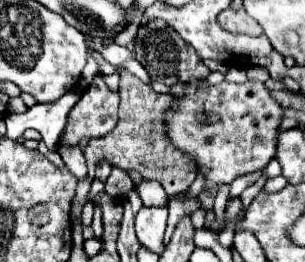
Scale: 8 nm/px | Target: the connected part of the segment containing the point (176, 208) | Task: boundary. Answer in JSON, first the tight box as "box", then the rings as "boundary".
{"box":[164,200,202,244],"boundary":[[[170,200],[170,204],[168,204],[170,218],[168,218],[168,226],[166,226],[166,238],[164,238],[164,242],[166,242],[166,244],[170,242],[170,236],[172,236],[174,228],[176,228],[176,224],[180,222],[180,218],[184,218],[186,214],[190,214],[190,212],[194,212],[194,210],[198,210],[198,208],[201,207],[202,203],[196,202],[196,200],[188,200],[188,202]]]}

